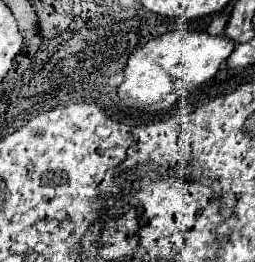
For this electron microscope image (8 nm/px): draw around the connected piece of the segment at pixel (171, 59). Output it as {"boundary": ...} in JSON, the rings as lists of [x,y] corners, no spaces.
{"boundary":[[[168,32],[128,58],[124,66],[124,82],[118,86],[118,98],[130,100],[142,108],[152,106],[154,110],[168,110],[178,98],[188,96],[194,88],[208,82],[218,72],[218,66],[232,54],[234,46],[236,44],[230,38],[210,36],[206,32]]]}

